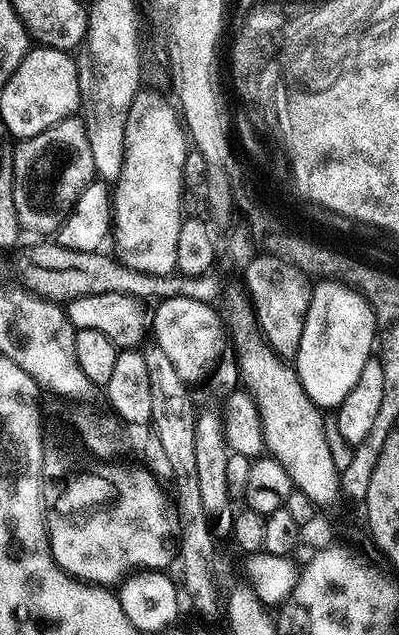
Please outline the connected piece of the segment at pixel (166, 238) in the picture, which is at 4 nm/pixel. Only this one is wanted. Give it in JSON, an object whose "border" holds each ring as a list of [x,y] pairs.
{"border":[[[139,88],[132,100],[132,108],[128,108],[128,120],[124,128],[124,168],[120,172],[116,187],[112,192],[112,238],[113,241],[118,241],[118,246],[122,249],[122,254],[120,253],[121,261],[131,266],[133,270],[139,270],[145,274],[173,274],[178,268],[176,264],[176,243],[180,240],[180,228],[184,221],[184,213],[182,214],[182,194],[184,195],[182,177],[184,176],[186,154],[192,150],[192,146],[188,141],[185,125],[175,103],[169,97],[166,99],[158,90],[146,89]]]}

